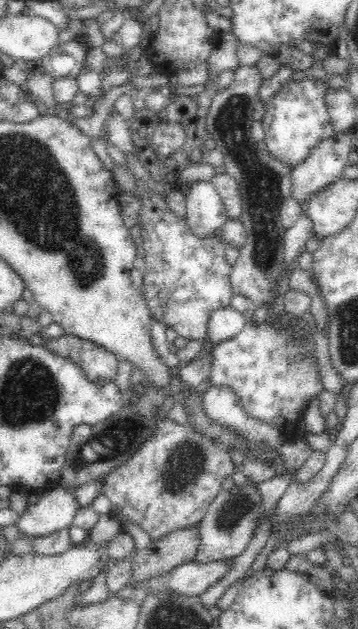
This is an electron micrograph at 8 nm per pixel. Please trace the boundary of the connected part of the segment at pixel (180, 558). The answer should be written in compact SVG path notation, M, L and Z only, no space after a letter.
M200 524L170 532L161 539L151 541L149 546L137 549L132 556L130 582L147 580L191 561L201 542Z

